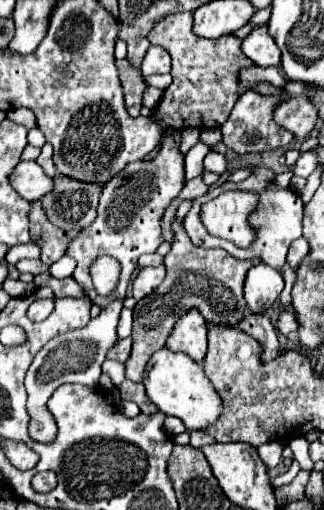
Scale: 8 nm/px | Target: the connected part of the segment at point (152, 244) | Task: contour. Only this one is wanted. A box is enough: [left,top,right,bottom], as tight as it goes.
[67,136,185,308]

